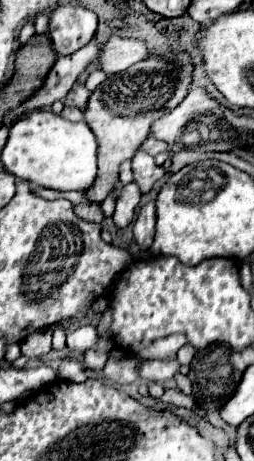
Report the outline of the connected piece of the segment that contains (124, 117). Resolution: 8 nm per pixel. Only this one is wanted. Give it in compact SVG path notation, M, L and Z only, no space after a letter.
M177 53L173 61L169 59L145 59L135 63L133 67L107 77L89 97L85 109L85 121L97 137L99 145L99 171L89 189L85 189L85 197L93 203L101 203L115 181L119 181L119 165L125 159L131 159L143 139L149 137L149 127L155 119L173 111L187 95L191 83L193 65L187 53Z

